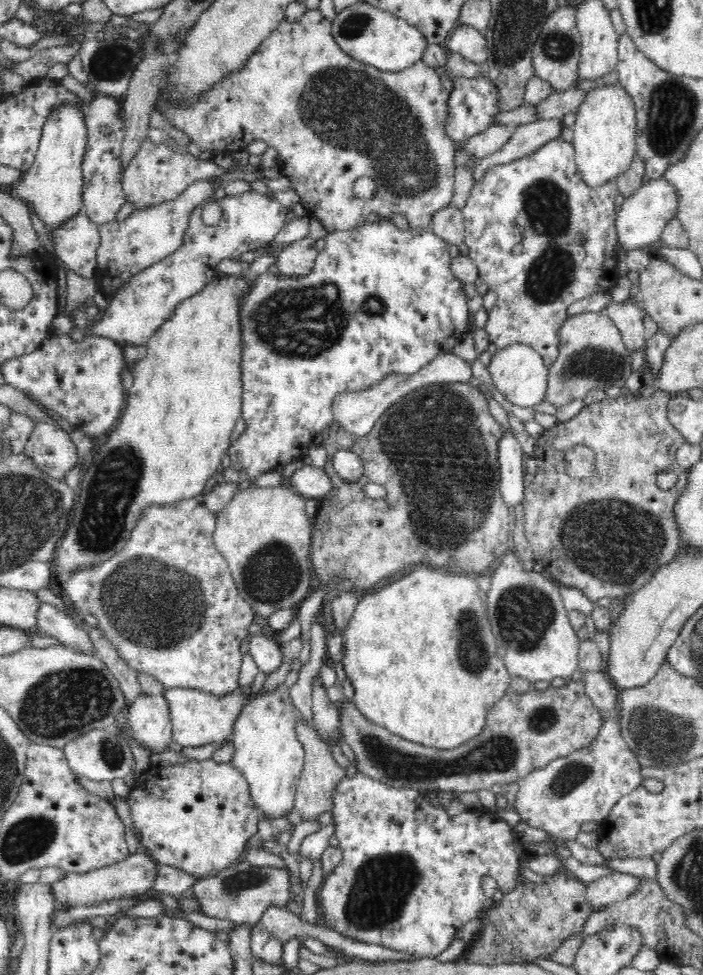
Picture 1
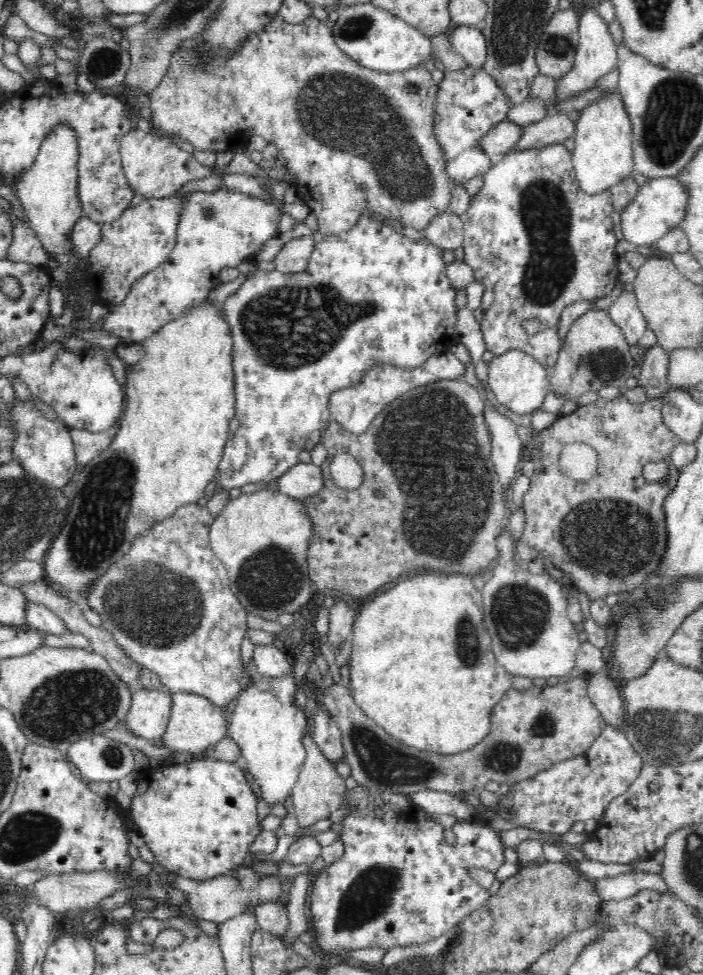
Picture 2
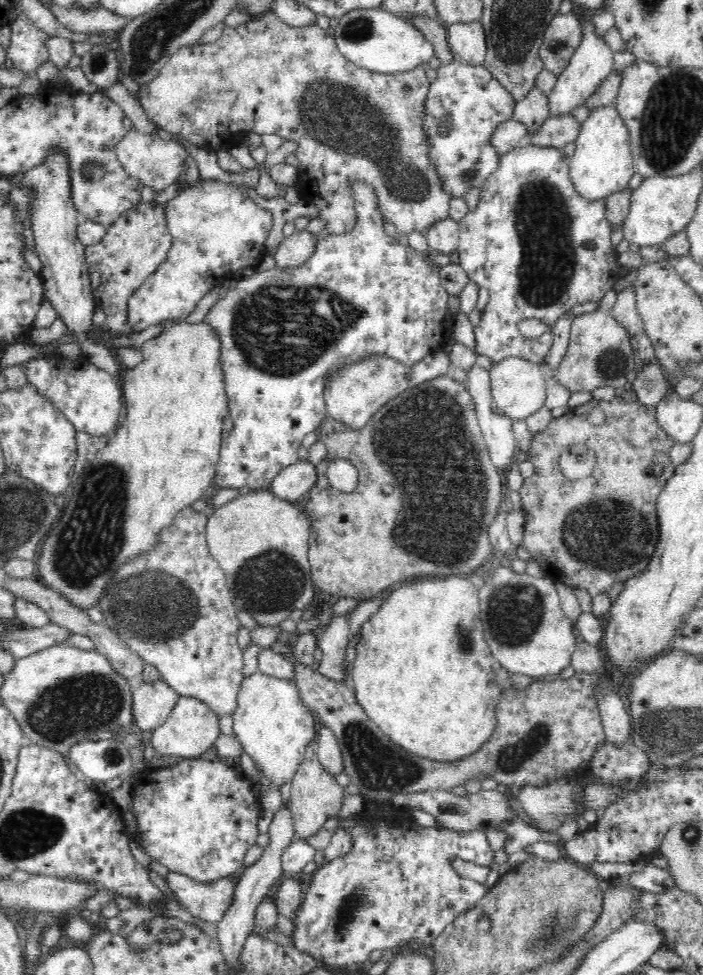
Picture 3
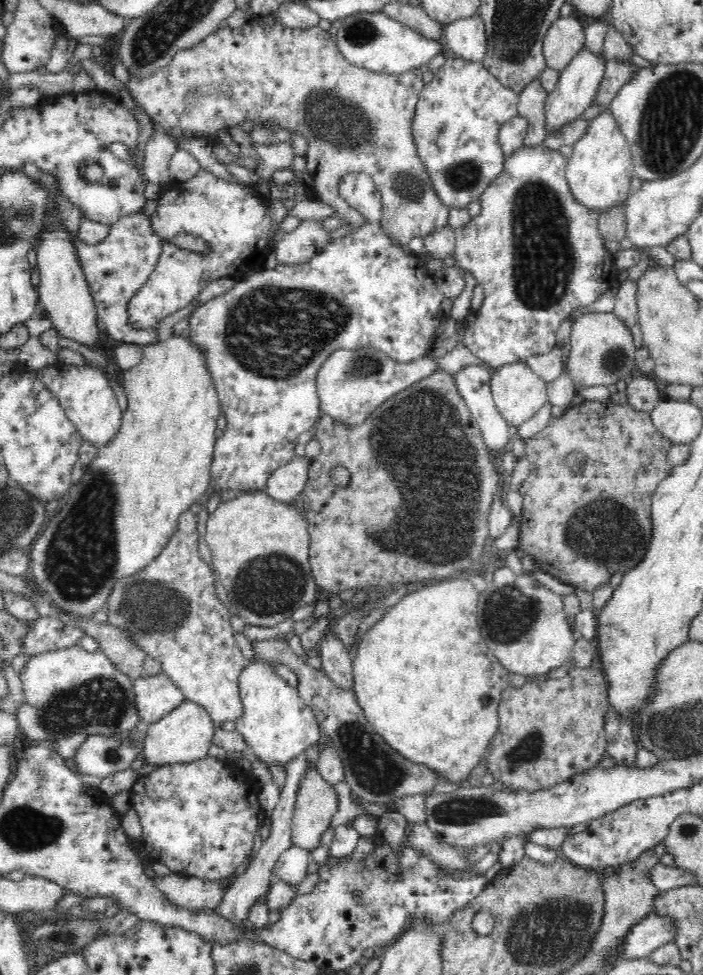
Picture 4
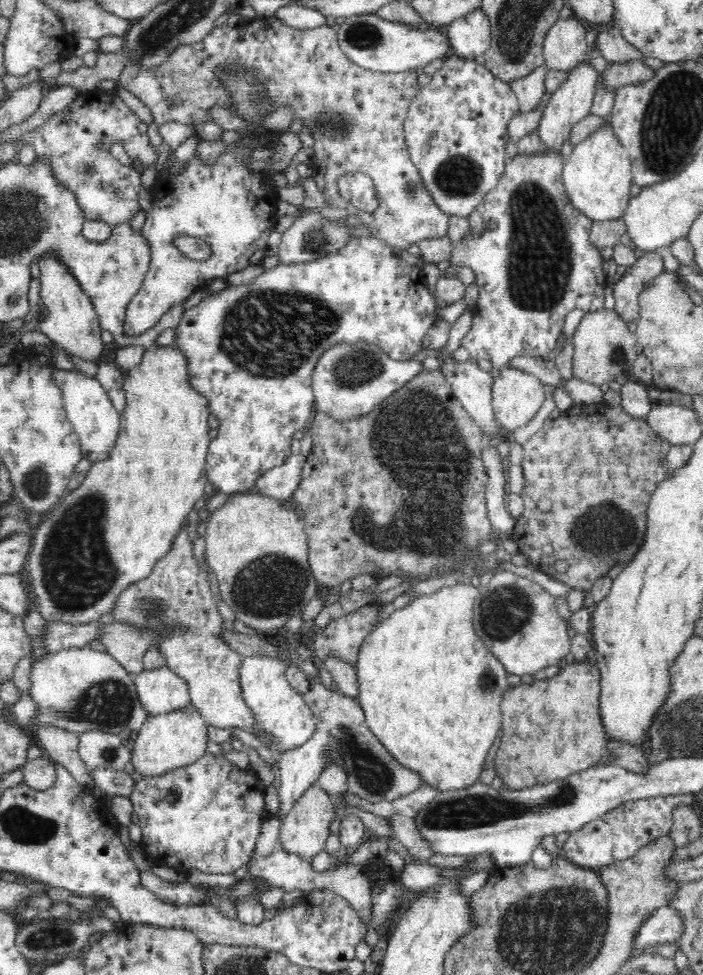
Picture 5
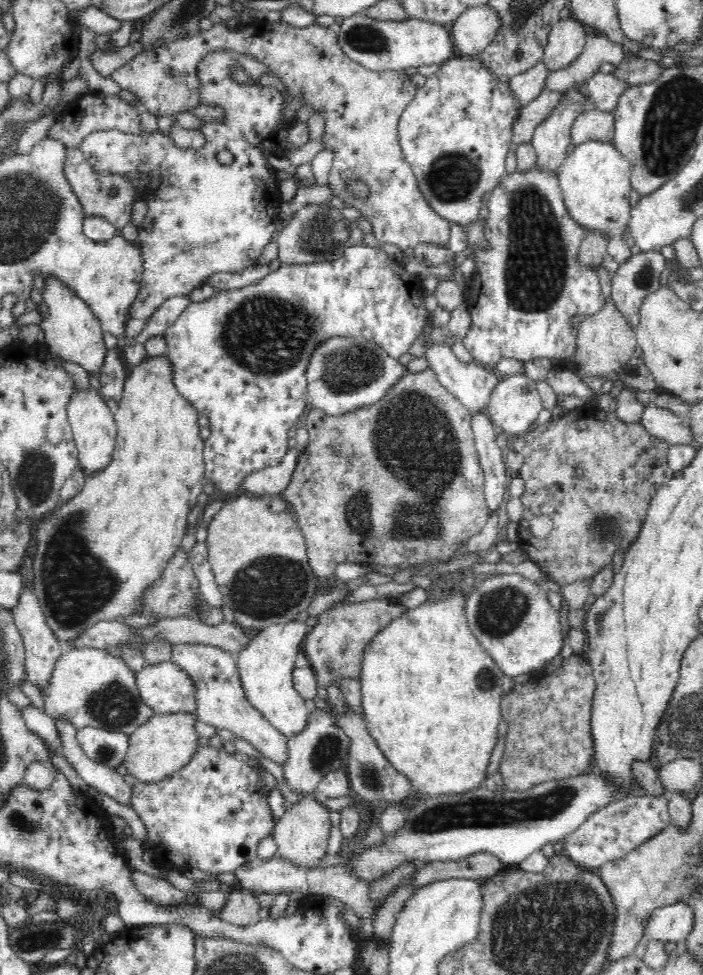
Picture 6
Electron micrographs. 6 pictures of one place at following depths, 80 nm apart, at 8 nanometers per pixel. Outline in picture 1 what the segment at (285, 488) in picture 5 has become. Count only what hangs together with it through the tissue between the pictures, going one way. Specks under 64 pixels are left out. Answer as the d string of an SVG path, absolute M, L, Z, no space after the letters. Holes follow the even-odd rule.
M305 463L291 477L283 480L283 484L305 500L320 499L331 489L330 479L323 467Z

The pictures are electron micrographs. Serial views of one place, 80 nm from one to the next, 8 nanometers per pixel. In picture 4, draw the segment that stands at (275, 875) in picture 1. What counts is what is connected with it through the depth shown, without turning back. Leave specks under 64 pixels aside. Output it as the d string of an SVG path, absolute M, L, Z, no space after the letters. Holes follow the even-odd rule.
M171 873L168 876L151 878L156 890L165 896L168 902L183 909L218 909L221 894L226 888L226 882L209 881L184 875Z

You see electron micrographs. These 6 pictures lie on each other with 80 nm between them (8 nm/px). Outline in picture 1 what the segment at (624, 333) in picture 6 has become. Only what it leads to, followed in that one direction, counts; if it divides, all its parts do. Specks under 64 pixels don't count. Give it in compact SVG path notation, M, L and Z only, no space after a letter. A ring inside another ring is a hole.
M606 310L589 311L578 314L573 318L566 319L560 330L561 344L558 356L555 362L547 368L547 392L546 399L550 403L554 403L556 408L572 402L572 400L582 400L586 397L586 393L594 388L606 390L609 386L625 385L628 377L632 372L632 357L628 351L626 344L623 342L619 329L613 321L606 315Z

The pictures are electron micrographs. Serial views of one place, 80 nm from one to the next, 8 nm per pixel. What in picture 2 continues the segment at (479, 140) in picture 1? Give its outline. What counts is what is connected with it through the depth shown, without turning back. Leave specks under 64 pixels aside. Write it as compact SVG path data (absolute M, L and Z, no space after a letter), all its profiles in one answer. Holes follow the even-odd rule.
M510 120L502 121L480 140L480 146L488 155L498 158L510 151L510 148L514 148L522 134L523 126Z

